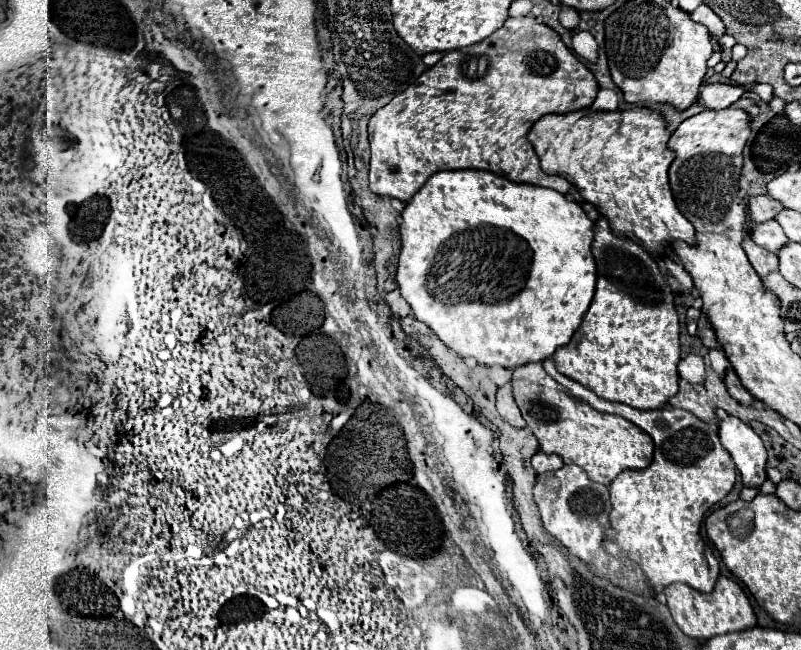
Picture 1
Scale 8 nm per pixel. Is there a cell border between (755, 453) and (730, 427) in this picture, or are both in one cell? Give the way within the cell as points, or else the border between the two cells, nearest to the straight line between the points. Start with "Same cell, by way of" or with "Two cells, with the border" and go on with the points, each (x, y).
Same cell, by way of (744, 439)

